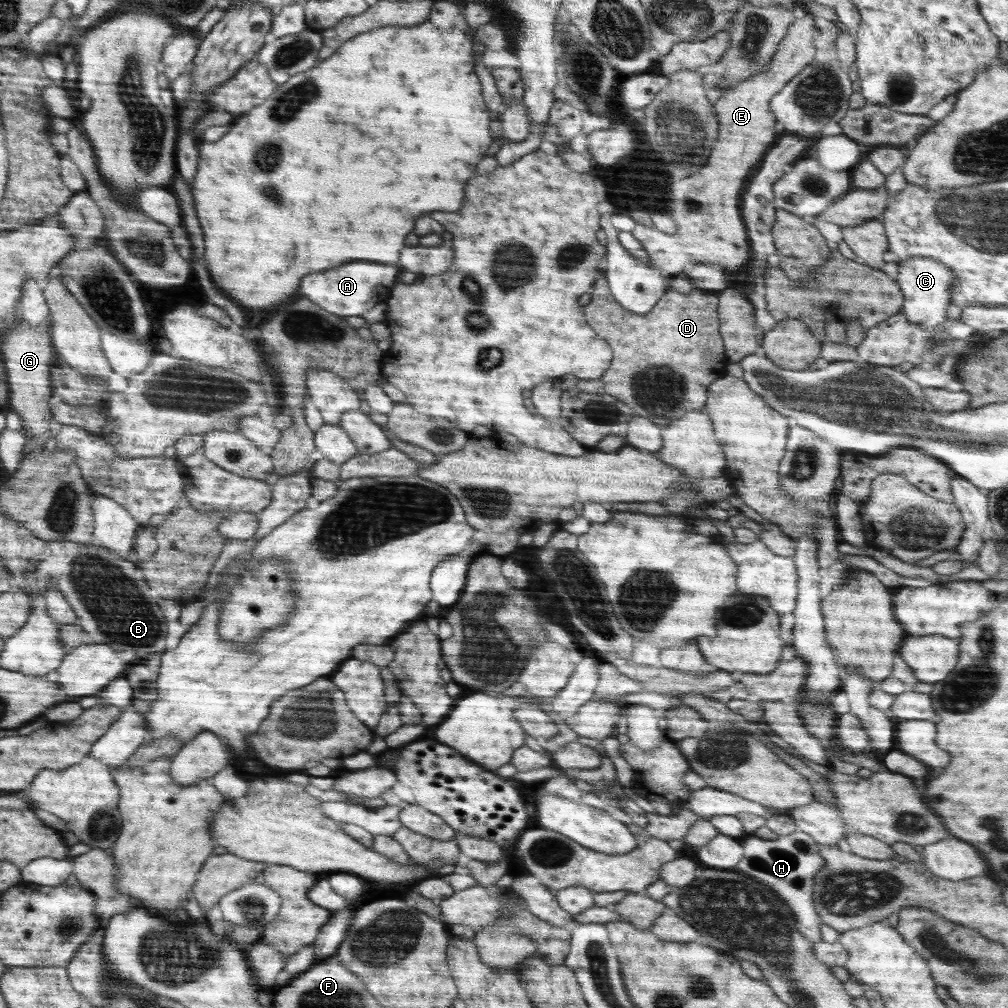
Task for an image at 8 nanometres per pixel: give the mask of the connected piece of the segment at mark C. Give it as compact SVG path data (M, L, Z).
M922 256L902 261L898 265L898 285L904 295L903 310L905 317L925 329L940 327L947 320L947 310L951 304L950 287L954 283L955 272L940 261L925 259Z

